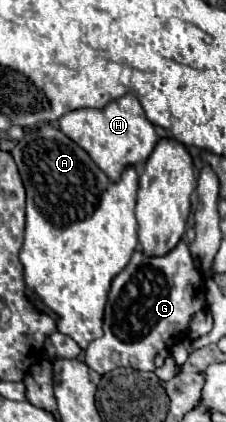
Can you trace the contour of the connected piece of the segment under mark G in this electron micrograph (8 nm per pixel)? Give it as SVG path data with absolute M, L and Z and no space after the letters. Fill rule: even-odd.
M183 239L161 257L135 249L125 271L113 277L103 317L105 335L87 347L85 363L99 375L117 367L155 371L155 355L179 343L191 317L201 309L205 309L205 277L197 271Z

